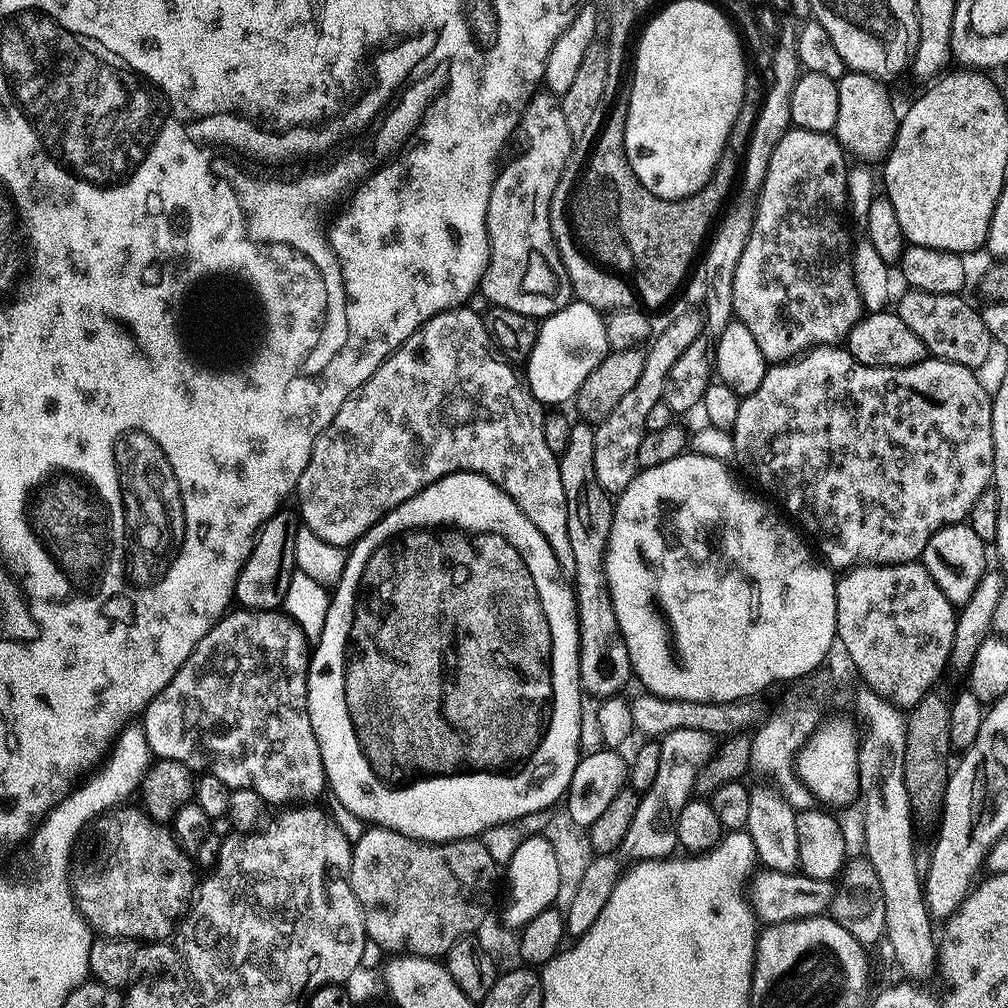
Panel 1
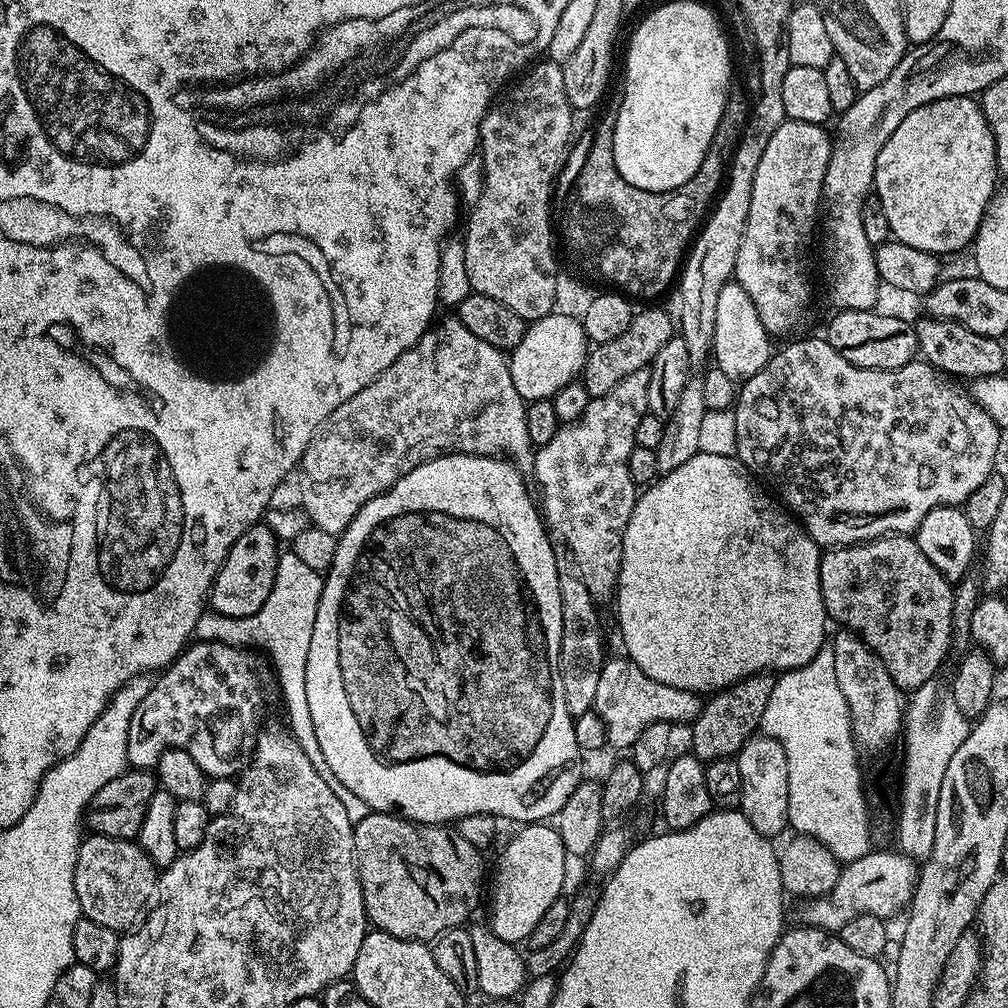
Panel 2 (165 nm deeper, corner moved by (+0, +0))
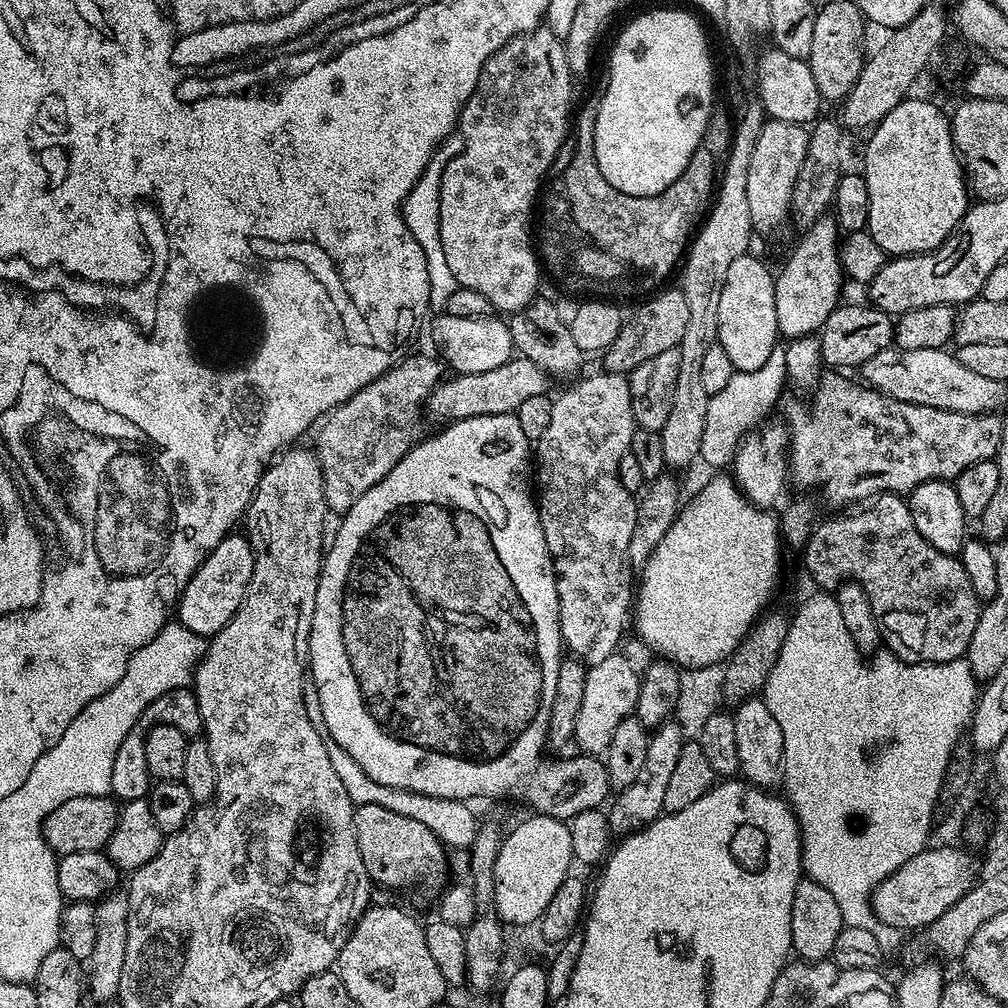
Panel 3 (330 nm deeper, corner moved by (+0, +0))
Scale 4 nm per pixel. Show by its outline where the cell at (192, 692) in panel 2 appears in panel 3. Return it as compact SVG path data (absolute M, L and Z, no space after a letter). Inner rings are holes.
M176 688L172 692L162 694L162 698L154 698L146 706L146 710L140 716L139 726L132 728L130 734L118 746L118 754L114 754L114 770L110 770L111 795L117 801L127 802L130 800L142 800L150 791L150 777L146 766L146 750L144 749L145 730L153 728L156 724L169 724L189 738L201 735L202 725L200 722L200 711L196 705L196 693L188 688Z

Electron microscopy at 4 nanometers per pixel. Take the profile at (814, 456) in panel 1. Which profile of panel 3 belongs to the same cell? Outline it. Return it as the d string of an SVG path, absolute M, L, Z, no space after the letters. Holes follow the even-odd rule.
M832 370L827 374L821 375L819 384L816 385L811 393L812 405L803 404L800 400L783 401L784 417L783 423L788 429L788 471L790 480L793 485L796 484L800 488L820 488L820 492L824 495L824 500L828 504L833 504L836 510L840 510L843 504L852 504L855 500L867 501L869 498L875 498L881 494L910 494L920 484L925 484L931 480L955 481L958 474L962 474L962 470L966 470L966 466L974 466L974 462L982 462L983 460L993 459L998 450L998 442L1002 442L1002 419L996 414L962 414L961 412L951 412L950 410L938 410L930 406L918 406L910 402L902 402L890 398L886 394L869 388L867 384L859 379L847 380L847 375L841 374L839 371Z

